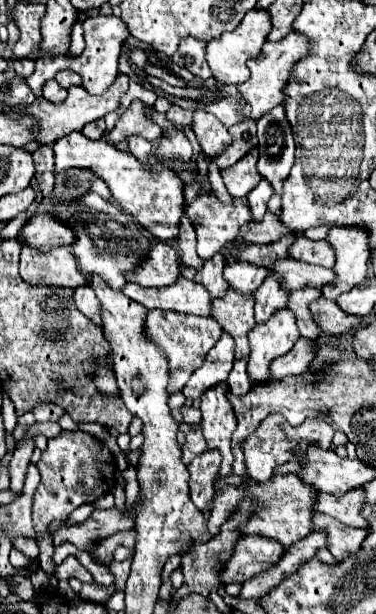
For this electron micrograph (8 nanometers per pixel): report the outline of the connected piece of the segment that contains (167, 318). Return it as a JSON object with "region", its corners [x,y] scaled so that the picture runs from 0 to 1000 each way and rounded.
{"region":[[[415,503],[415,507],[394,507],[388,549],[399,549],[415,562],[426,562],[441,572],[447,591],[452,591],[447,640],[473,640],[473,637],[484,637],[484,630],[495,627],[495,621],[505,617],[516,601],[527,601],[537,594],[548,575],[590,549],[590,533],[580,526],[569,526],[559,516],[537,520],[537,516],[484,513],[484,510],[431,510],[426,503]]]}

